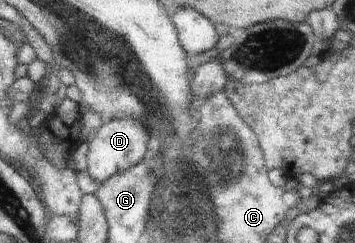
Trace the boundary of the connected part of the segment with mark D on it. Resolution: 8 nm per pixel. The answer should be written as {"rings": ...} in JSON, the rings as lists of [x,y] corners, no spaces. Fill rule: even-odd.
{"rings":[[[131,117],[123,119],[112,118],[91,135],[87,151],[87,171],[89,175],[97,183],[101,184],[115,173],[127,171],[129,167],[134,167],[137,163],[141,163],[148,151],[148,139],[149,133],[145,131],[145,127],[139,121],[135,121]]]}

